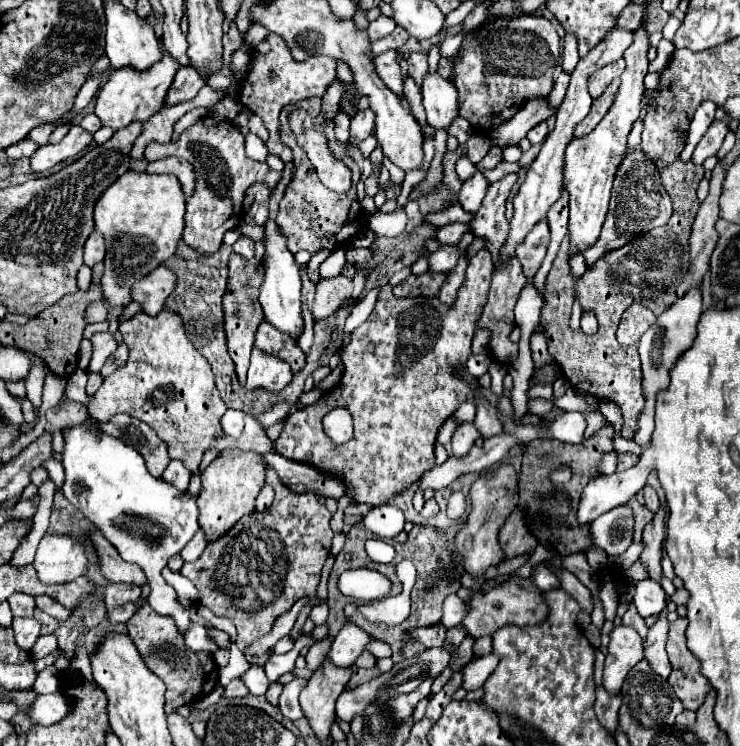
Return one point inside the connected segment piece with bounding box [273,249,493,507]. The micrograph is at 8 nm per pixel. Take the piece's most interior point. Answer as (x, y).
(397, 384)

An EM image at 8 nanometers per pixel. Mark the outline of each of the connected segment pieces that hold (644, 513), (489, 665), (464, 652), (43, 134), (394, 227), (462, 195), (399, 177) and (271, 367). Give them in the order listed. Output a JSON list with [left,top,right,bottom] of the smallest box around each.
[[629,499,653,543],[463,653,499,691],[449,635,475,672],[29,123,57,145],[369,209,407,237],[459,171,487,213],[383,157,405,186],[245,349,291,393]]

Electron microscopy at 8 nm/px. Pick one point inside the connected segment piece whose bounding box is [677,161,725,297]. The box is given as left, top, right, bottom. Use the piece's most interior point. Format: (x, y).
(704, 238)

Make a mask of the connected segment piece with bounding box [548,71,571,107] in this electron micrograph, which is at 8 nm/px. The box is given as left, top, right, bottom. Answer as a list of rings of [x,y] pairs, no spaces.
[[[562,71],[558,75],[557,79],[555,80],[553,89],[548,96],[549,104],[552,107],[557,107],[562,102],[567,91],[567,88],[569,86],[570,78],[571,78],[570,74],[567,74],[564,71]]]

